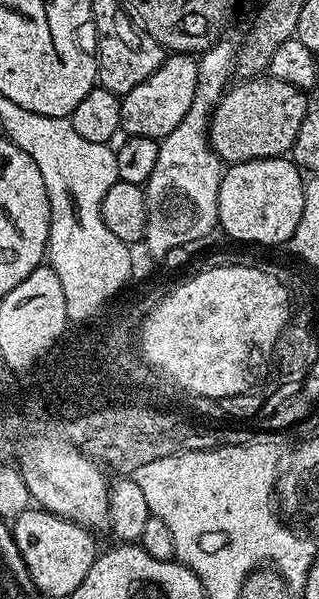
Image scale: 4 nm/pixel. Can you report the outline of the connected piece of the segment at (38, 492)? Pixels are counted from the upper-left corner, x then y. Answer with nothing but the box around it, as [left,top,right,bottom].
[17,441,111,528]

